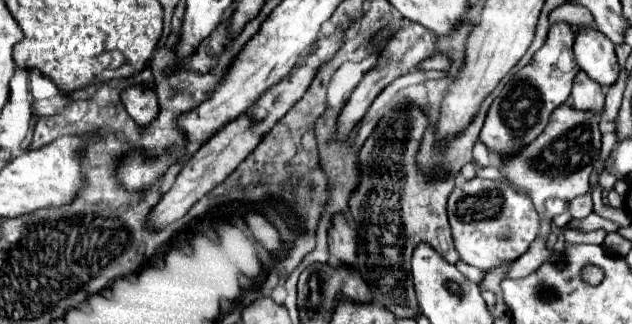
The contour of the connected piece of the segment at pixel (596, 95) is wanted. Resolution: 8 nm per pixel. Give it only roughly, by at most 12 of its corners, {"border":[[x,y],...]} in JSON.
{"border":[[580,70],[572,84],[578,110],[600,114],[604,90]]}

